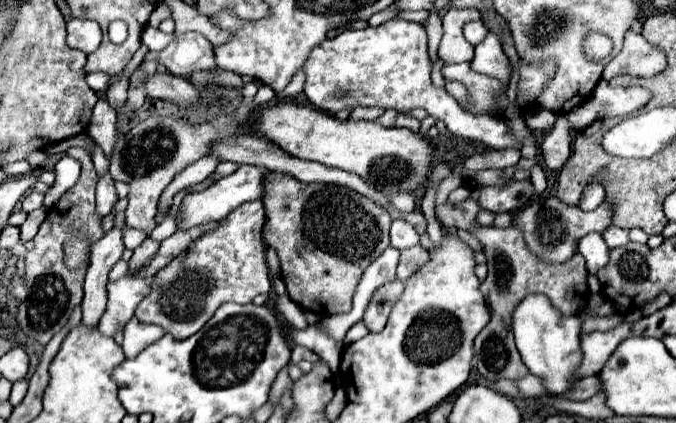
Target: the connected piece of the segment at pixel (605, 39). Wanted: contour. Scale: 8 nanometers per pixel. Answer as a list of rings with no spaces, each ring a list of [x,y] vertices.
[[[591,33],[585,38],[583,48],[590,63],[598,63],[612,53],[614,41],[604,33]]]

